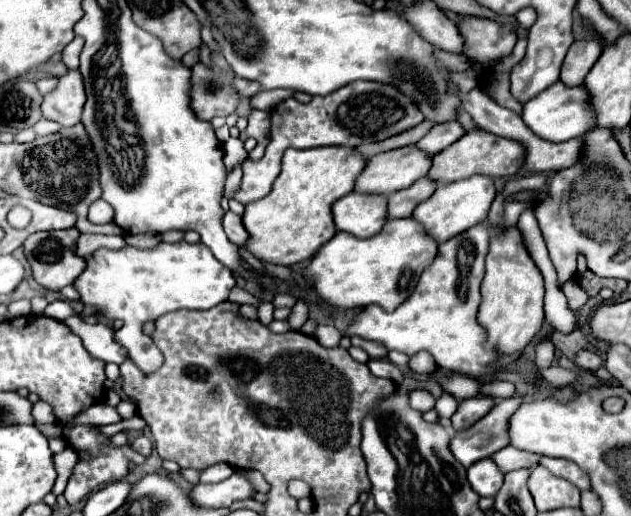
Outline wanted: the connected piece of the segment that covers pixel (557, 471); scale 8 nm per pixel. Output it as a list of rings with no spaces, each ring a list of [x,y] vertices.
[[[542,457],[540,463],[542,463],[542,467],[550,469],[550,473],[554,473],[556,477],[572,481],[578,489],[590,489],[588,475],[576,463],[572,463],[568,459],[550,459],[550,457]]]

